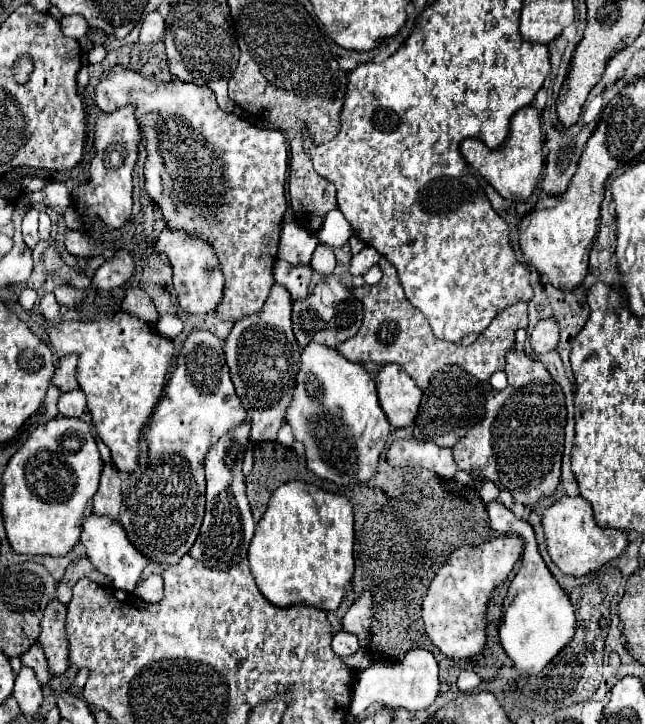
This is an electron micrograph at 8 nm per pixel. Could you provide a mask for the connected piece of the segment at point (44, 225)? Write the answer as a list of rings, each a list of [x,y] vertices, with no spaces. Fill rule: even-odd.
[[[45,211],[39,213],[39,239],[47,241],[51,237],[51,219]]]

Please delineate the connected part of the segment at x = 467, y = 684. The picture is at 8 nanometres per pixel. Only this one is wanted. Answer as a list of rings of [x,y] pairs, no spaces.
[[[461,671],[461,673],[459,673],[459,679],[457,679],[459,691],[463,691],[463,693],[473,691],[479,683],[481,683],[481,677],[479,677],[477,673],[471,673],[471,671]]]

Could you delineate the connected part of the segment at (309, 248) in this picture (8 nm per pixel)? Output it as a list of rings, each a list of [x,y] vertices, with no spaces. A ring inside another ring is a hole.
[[[283,223],[281,241],[279,241],[279,259],[285,259],[291,265],[309,265],[311,253],[317,247],[317,237],[301,229],[295,223]]]

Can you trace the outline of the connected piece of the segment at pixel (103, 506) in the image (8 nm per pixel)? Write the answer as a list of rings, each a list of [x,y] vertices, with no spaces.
[[[103,463],[101,483],[93,497],[93,513],[107,515],[119,519],[121,509],[121,487],[119,487],[119,471],[109,463]]]

